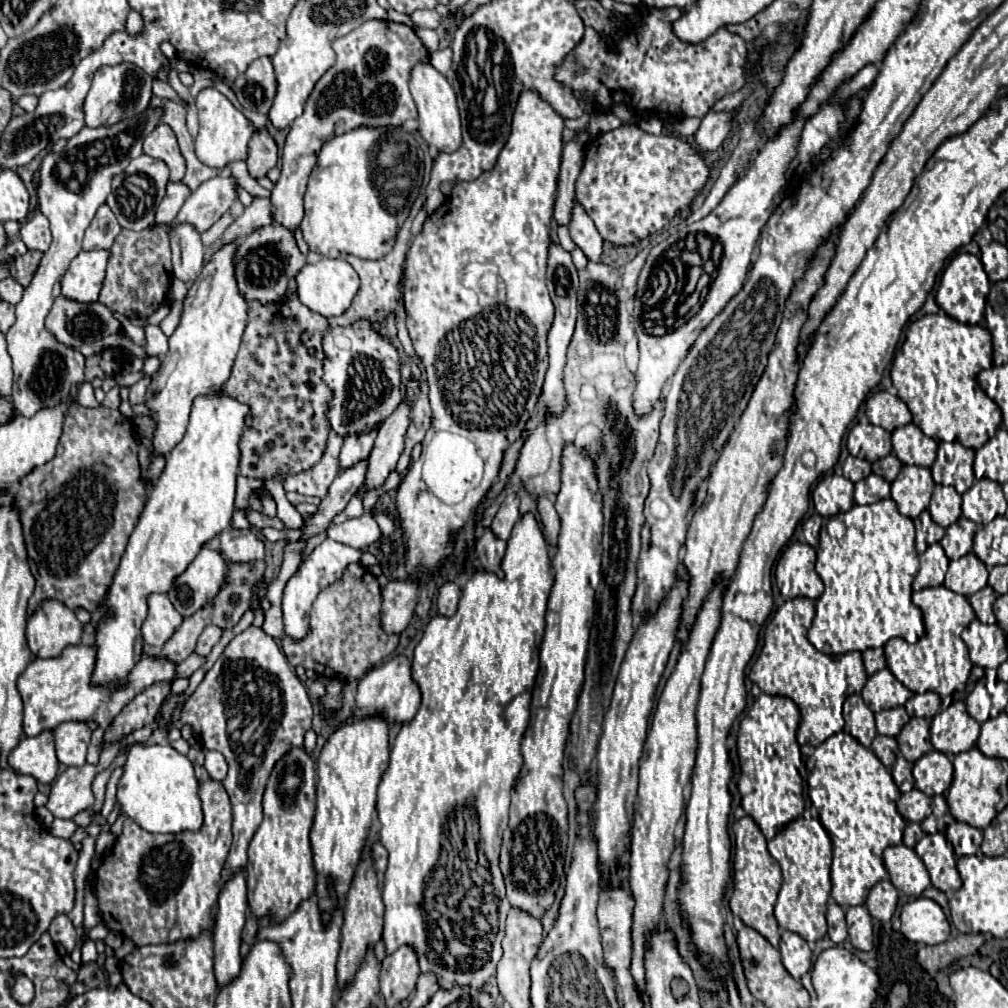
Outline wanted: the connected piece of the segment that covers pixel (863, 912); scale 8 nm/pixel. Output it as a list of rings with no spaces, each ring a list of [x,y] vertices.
[[[866,906],[846,908],[848,938],[856,950],[872,950],[872,920]]]

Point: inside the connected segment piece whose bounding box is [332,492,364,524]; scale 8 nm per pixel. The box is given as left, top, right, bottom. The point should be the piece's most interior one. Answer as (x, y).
(355, 508)

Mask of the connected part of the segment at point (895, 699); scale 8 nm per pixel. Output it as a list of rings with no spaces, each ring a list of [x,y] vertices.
[[[888,668],[872,674],[860,694],[868,708],[872,708],[874,712],[904,706],[904,702],[912,696],[912,692],[902,686]]]

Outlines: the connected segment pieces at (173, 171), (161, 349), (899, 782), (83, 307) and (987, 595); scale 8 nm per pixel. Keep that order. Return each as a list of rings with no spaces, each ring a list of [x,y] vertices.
[[[164,122],[158,124],[144,138],[144,152],[152,158],[166,162],[166,166],[170,168],[170,182],[180,182],[184,178],[186,164],[184,164],[184,158],[180,156],[178,142],[174,140],[174,132],[172,128],[168,128],[168,124]]]
[[[146,324],[142,328],[144,328],[144,334],[146,334],[146,346],[144,346],[146,354],[162,358],[168,352],[168,338],[166,338],[166,334],[160,330],[160,326]]]
[[[902,756],[892,766],[892,776],[900,792],[910,792],[914,788],[914,776],[912,776],[912,764],[904,760]]]
[[[64,296],[56,298],[46,318],[46,330],[66,346],[98,342],[116,334],[116,328],[120,328],[120,322],[112,318],[104,304],[76,304],[74,300],[64,300]]]
[[[986,586],[980,592],[972,594],[968,600],[970,600],[970,604],[972,604],[974,612],[976,612],[976,618],[980,622],[984,622],[984,624],[996,624],[996,618],[994,618],[994,612],[992,612],[992,604],[996,600],[996,592],[990,586]]]

